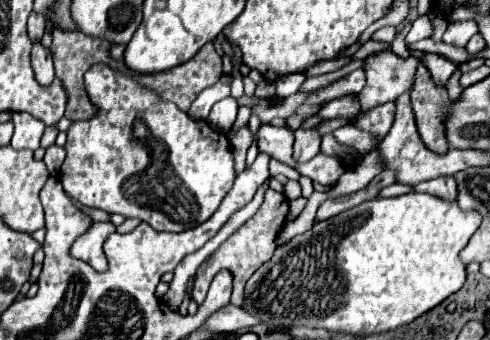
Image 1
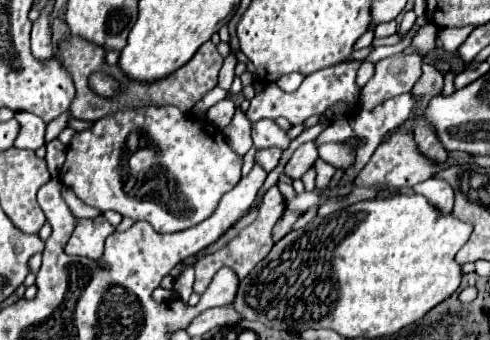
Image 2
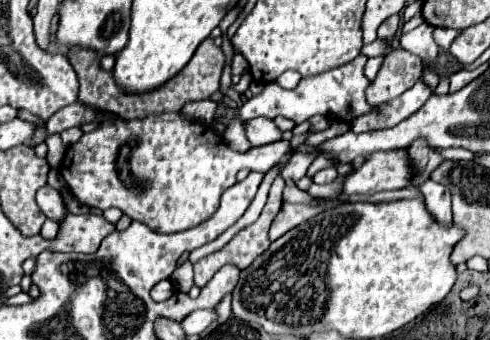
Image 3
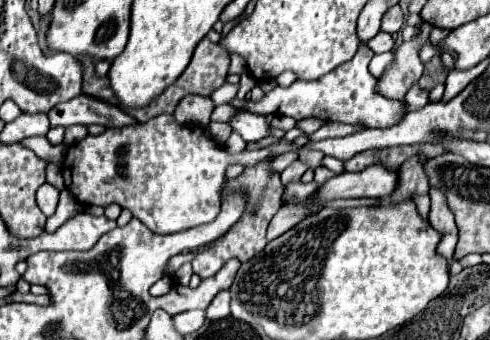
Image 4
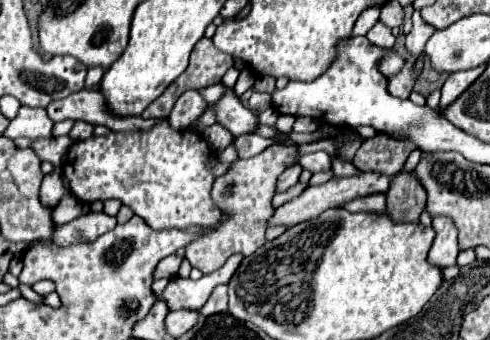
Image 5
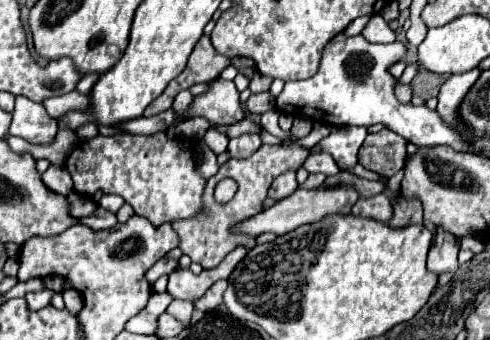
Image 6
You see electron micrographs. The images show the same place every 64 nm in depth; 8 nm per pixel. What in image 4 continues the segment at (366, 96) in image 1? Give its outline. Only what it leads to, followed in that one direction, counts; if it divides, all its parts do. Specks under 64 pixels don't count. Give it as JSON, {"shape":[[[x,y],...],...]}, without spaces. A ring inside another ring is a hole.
{"shape":[[[426,22],[420,24],[420,36],[400,44],[394,50],[394,62],[384,70],[384,74],[378,78],[376,92],[382,96],[388,96],[392,100],[402,100],[404,94],[416,84],[422,76],[424,64],[418,58],[418,50],[424,42],[430,38],[430,26]]]}

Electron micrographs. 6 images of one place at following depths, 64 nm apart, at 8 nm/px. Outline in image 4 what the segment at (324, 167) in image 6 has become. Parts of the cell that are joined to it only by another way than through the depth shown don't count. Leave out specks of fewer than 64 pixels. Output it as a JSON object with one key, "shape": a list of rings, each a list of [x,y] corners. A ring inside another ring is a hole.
{"shape":[[[158,116],[148,120],[146,124],[134,124],[134,126],[124,126],[124,128],[106,128],[98,136],[86,136],[80,142],[72,144],[62,160],[62,174],[66,188],[76,196],[80,204],[94,204],[106,208],[108,204],[118,204],[126,210],[132,212],[134,218],[138,218],[142,224],[146,224],[152,232],[156,234],[172,234],[172,232],[182,232],[190,230],[194,226],[212,222],[218,212],[220,212],[220,194],[222,188],[226,186],[226,170],[232,164],[240,166],[256,166],[268,158],[276,158],[286,152],[297,151],[298,158],[306,162],[312,170],[316,170],[322,162],[324,154],[316,150],[307,150],[296,147],[292,142],[280,140],[276,144],[270,144],[262,150],[246,150],[240,154],[228,154],[208,132],[208,128],[188,128],[182,126],[174,120],[174,116]]]}

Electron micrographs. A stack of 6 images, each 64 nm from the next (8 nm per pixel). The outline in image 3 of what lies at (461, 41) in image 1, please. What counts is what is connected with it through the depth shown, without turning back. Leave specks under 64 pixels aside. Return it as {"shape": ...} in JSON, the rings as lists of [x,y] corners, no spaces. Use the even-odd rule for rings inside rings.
{"shape":[[[436,28],[436,30],[434,30],[434,40],[436,40],[436,44],[438,44],[438,46],[440,46],[444,52],[448,52],[448,48],[450,48],[452,40],[456,40],[456,36],[460,36],[460,32],[462,32],[462,30]]]}

